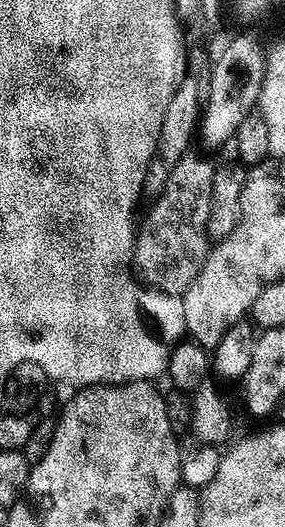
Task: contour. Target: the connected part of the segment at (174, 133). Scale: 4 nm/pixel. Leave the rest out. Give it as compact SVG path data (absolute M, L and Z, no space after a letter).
M200 44L187 47L189 72L184 76L175 94L170 96L166 108L166 115L162 120L162 126L158 130L158 142L156 152L148 161L146 178L144 179L144 192L149 197L159 196L160 191L166 186L166 178L170 178L170 170L174 170L177 162L183 156L189 155L192 144L192 136L197 135L199 119L202 115L202 83L212 65L212 56Z

